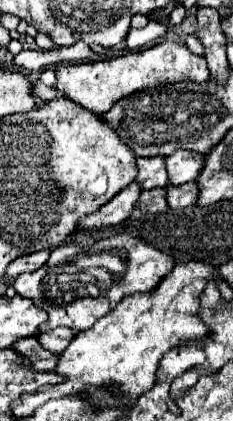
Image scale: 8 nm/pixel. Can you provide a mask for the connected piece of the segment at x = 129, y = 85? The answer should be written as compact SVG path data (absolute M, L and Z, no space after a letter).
M170 39L162 41L160 45L106 59L106 61L88 61L88 63L64 63L56 71L58 81L54 87L62 89L68 99L74 103L80 103L82 107L96 111L96 113L106 113L116 101L124 99L126 95L156 87L156 85L170 85L170 83L180 83L180 81L194 81L194 83L206 83L210 79L210 71L206 65L206 59L200 55L194 55L186 45L174 43Z

